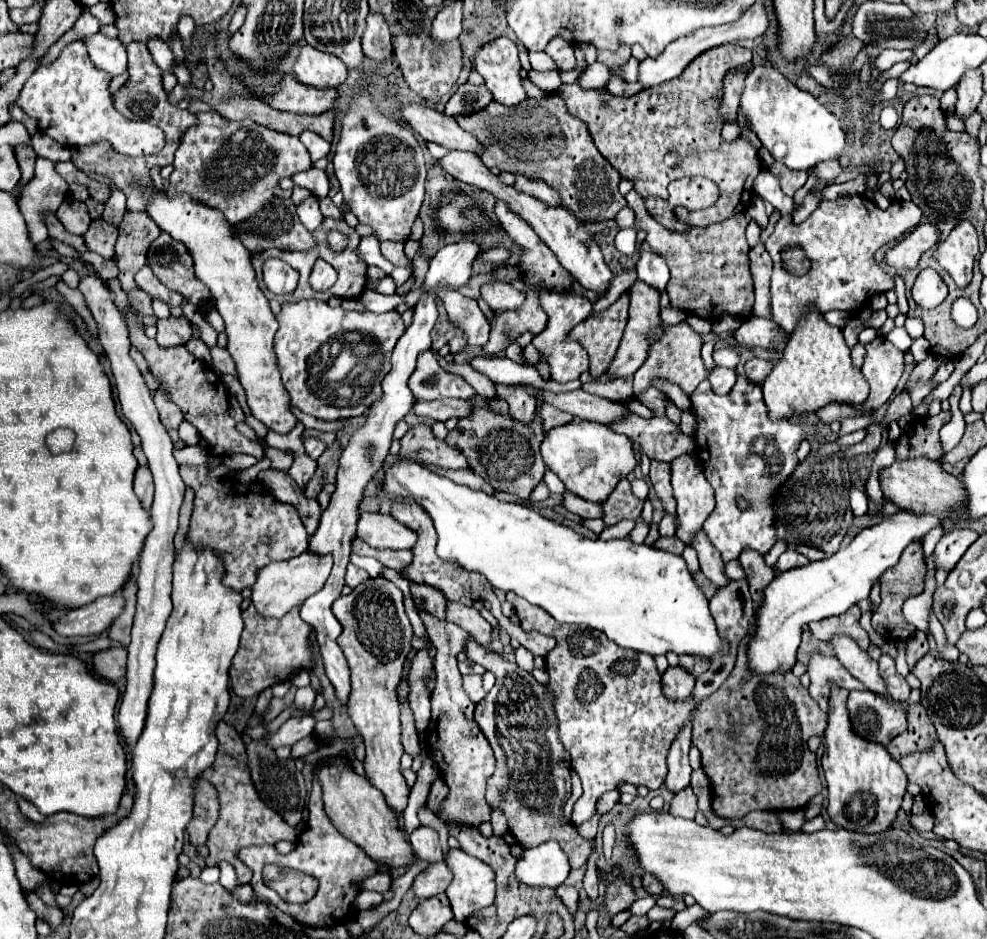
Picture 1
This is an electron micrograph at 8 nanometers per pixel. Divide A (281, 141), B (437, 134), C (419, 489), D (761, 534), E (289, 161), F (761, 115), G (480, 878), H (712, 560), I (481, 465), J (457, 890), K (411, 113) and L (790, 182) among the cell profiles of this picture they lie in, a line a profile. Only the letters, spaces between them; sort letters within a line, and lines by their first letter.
A E
B K
C
D
F
G J
H
I
L

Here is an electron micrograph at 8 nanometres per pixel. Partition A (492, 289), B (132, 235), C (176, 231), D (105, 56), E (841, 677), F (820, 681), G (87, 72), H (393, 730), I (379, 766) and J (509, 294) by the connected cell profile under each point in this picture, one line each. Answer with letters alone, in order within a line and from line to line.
A J
B
C
D
E F
G
H I

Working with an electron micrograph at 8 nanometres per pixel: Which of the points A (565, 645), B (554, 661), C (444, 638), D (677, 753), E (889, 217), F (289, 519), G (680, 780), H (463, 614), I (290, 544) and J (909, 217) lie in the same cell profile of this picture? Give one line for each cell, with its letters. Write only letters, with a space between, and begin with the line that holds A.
A B
C
D G
E J
F I
H

